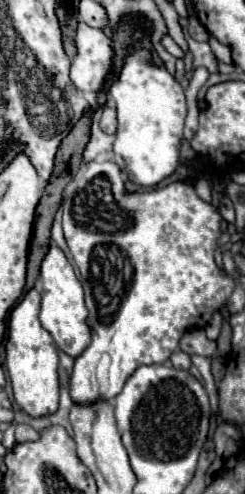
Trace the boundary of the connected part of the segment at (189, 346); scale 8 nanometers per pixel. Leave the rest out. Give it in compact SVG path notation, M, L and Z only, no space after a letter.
M195 329L195 331L187 331L185 335L183 335L183 339L181 339L181 351L185 351L185 353L189 353L189 355L207 355L207 357L211 357L215 351L217 351L217 343L213 343L213 341L209 341L207 337L205 337L205 333L203 333L203 329Z

